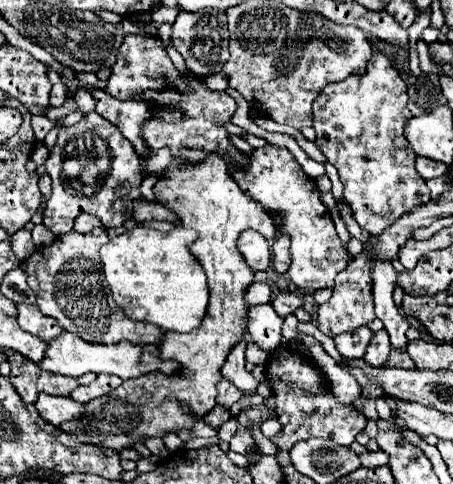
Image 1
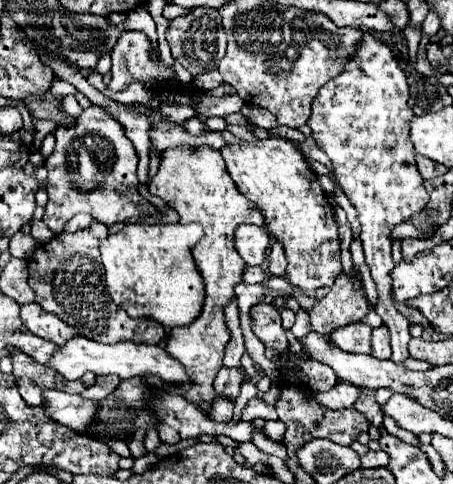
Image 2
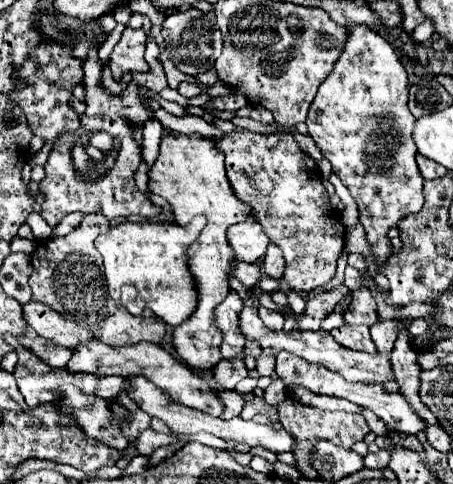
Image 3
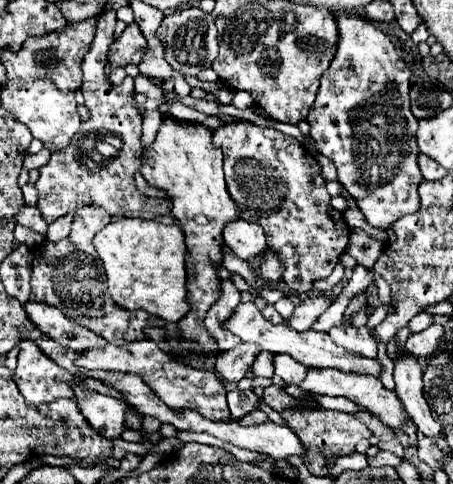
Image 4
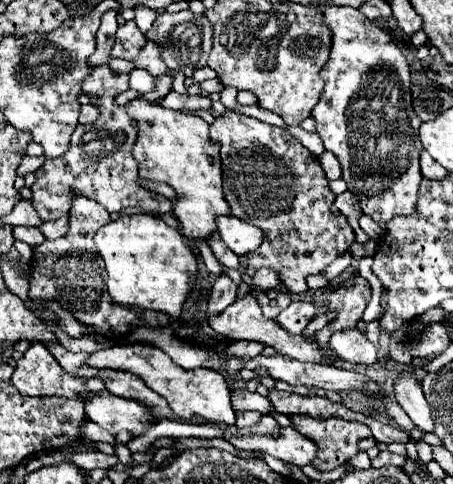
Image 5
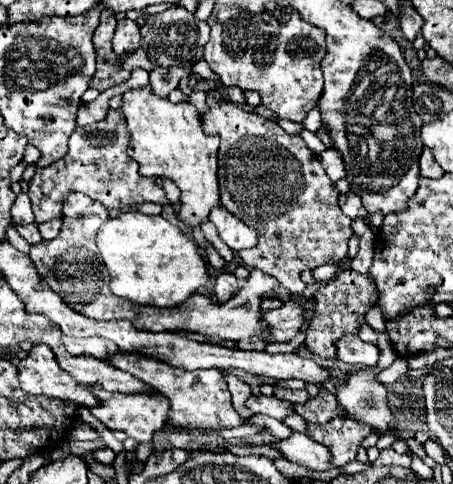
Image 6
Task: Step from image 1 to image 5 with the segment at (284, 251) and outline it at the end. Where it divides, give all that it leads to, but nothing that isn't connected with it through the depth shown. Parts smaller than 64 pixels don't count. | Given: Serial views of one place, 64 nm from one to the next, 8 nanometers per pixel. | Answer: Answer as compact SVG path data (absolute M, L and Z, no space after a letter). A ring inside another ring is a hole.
M260 268L254 276L254 284L260 284L260 288L268 288L272 284L280 284L276 272L272 272L270 268Z

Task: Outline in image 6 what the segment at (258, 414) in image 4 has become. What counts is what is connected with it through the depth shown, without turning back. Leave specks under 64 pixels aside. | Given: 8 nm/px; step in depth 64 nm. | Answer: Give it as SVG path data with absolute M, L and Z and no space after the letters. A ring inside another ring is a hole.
M226 376L226 382L228 382L228 388L232 390L232 404L234 404L236 412L245 420L249 420L254 413L246 408L244 402L246 402L246 398L252 394L252 392L250 392L250 386L244 384L242 380L238 380L236 376Z

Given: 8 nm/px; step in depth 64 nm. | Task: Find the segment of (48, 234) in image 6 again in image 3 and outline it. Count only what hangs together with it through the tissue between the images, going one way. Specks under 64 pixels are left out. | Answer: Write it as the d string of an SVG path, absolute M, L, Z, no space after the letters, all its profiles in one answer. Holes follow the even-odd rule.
M68 214L62 218L62 222L52 230L52 236L58 238L58 236L64 236L64 234L70 234L74 228L80 226L80 220L82 220L82 214Z

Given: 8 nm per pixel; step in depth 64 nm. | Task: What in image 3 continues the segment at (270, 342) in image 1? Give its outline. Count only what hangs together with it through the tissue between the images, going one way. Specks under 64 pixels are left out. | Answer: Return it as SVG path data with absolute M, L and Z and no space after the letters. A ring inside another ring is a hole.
M258 306L256 310L258 310L258 316L264 320L266 328L272 328L274 332L276 332L276 330L282 330L282 326L284 326L284 318L282 318L278 312L272 312L272 310L264 308L264 306Z

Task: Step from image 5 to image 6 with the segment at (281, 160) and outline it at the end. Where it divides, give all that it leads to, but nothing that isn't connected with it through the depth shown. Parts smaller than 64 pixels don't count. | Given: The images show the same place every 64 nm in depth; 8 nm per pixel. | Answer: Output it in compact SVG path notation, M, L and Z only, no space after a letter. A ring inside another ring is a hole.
M222 102L220 108L210 108L202 114L202 124L206 134L218 134L222 140L218 152L222 206L260 234L258 244L250 250L238 252L238 256L248 268L258 268L266 274L272 274L288 292L302 294L306 290L306 284L300 280L300 274L322 264L340 262L348 254L348 240L354 234L350 226L352 220L338 208L340 194L334 190L332 180L320 166L318 156L306 148L304 140L298 134L288 134L276 122L266 120L258 114L246 114L236 104Z

